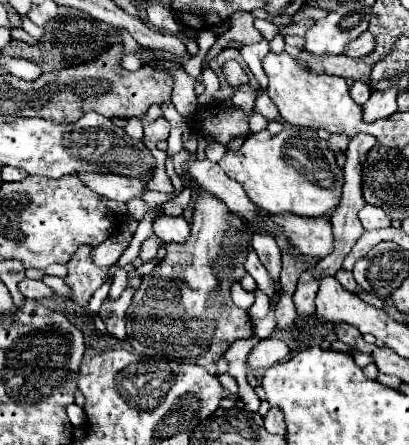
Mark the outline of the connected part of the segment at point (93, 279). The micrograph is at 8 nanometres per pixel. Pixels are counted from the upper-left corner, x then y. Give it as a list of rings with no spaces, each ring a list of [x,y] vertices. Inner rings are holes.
[[[82,245],[82,249],[78,249],[78,253],[74,253],[74,257],[66,263],[68,275],[66,275],[64,281],[66,281],[68,287],[72,287],[74,301],[80,307],[84,307],[90,301],[90,297],[94,295],[94,291],[108,277],[108,269],[100,269],[100,267],[96,267],[92,263],[90,249],[92,247]]]

